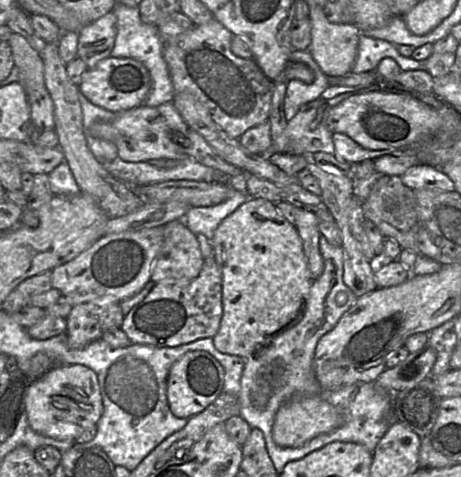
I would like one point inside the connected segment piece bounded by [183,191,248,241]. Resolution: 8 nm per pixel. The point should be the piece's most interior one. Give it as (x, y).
(200, 220)

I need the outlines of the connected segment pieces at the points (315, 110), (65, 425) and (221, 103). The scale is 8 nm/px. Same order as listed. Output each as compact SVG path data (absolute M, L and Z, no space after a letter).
M338 95L332 99L318 98L303 105L288 121L279 137L272 141L270 149L260 156L268 158L272 153L297 154L310 157L318 152L336 156L333 133L328 128L328 111L343 101Z
M56 365L30 382L25 396L25 413L36 433L56 440L75 440L86 429L96 425L103 413L97 375L84 365Z
M212 19L205 24L193 26L192 28L185 31L183 34L181 34L175 39L166 41L164 50L163 50L163 57L167 63L168 70L171 76L172 84L174 87L174 94L189 93L193 95L203 106L207 108L212 120L229 137L238 139L248 129L268 121L270 110L271 110L271 104L272 104L274 83L272 80L270 80L265 76L265 74L262 72L262 70L259 68L257 63L253 60L253 58L249 58L249 59L240 58L231 51L230 44L231 44L232 36L233 34L228 29L226 29L221 23L219 23L215 19Z

